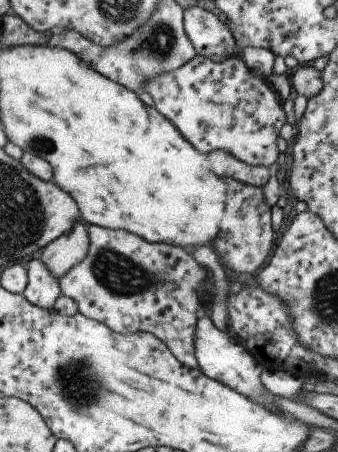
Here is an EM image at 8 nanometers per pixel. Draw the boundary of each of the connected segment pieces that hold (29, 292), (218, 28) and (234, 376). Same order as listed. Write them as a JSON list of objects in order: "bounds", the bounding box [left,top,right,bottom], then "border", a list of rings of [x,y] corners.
[{"bounds":[23,258,62,308],"border":[[[39,258],[28,262],[28,284],[23,295],[30,304],[40,308],[53,308],[54,302],[62,296],[60,280],[44,266]]]},{"bounds":[183,5,236,56],"border":[[[197,5],[183,10],[183,28],[198,55],[236,56],[236,40],[220,16]]]},{"bounds":[194,313,286,416],"border":[[[201,313],[198,319],[196,334],[194,335],[194,348],[196,350],[194,354],[196,354],[198,360],[198,367],[207,377],[225,384],[227,387],[232,388],[232,390],[243,394],[252,402],[272,410],[272,412],[280,412],[280,414],[286,416],[276,403],[276,398],[280,398],[280,396],[269,392],[261,381],[260,376],[264,365],[258,362],[257,358],[254,358],[242,344],[239,344],[235,337],[232,339],[228,332],[219,330],[212,323],[210,317],[203,313]]]}]

